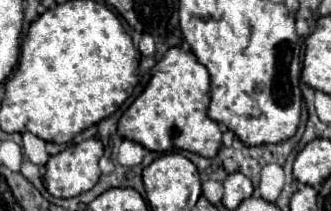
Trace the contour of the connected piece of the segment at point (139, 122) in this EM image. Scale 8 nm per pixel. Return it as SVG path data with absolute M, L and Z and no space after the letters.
M179 47L169 49L151 69L151 81L145 91L129 105L119 119L119 135L143 145L149 151L191 151L201 157L215 157L221 147L221 127L207 117L209 73L197 63L195 55Z

